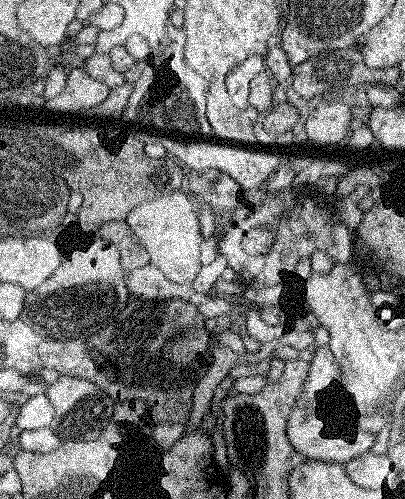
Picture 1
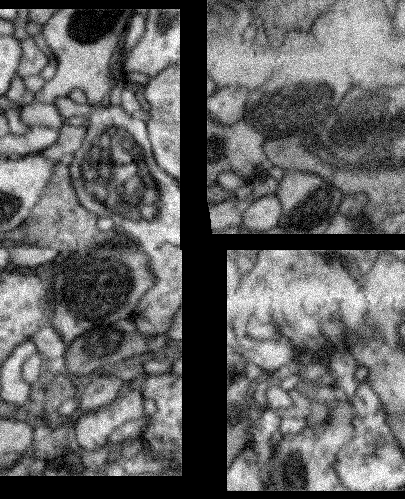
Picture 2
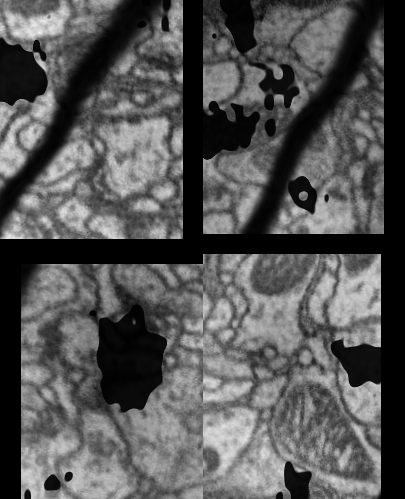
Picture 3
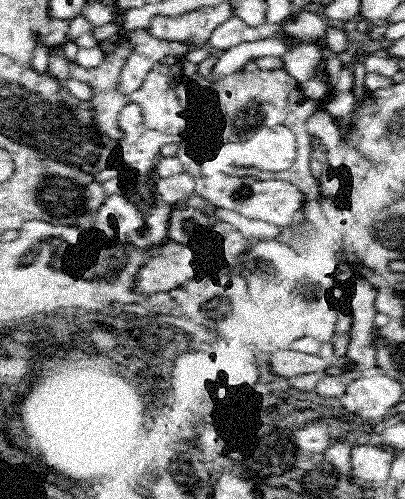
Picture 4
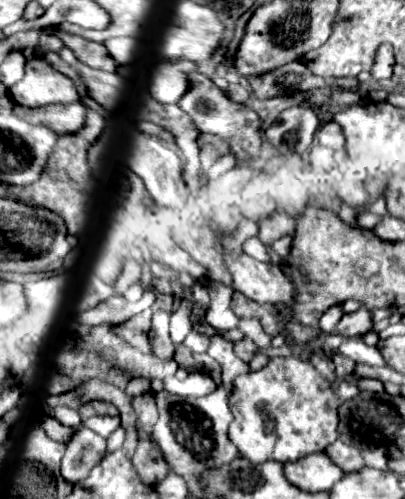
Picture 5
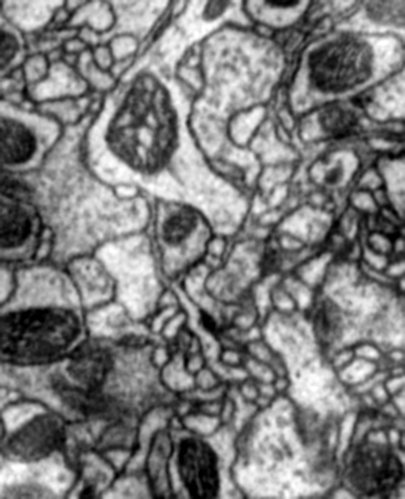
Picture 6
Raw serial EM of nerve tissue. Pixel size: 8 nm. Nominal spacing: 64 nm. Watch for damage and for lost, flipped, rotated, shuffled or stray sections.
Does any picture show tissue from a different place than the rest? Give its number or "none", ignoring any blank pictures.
4

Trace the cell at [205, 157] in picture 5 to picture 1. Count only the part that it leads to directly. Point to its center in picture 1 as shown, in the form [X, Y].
[284, 117]

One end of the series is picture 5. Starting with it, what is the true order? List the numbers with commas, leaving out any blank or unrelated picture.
5, 6, 1, 2, 3

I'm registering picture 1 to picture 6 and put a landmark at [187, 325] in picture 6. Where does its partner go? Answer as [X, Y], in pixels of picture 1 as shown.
[225, 287]

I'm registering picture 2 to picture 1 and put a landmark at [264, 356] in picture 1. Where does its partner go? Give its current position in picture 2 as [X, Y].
[302, 399]

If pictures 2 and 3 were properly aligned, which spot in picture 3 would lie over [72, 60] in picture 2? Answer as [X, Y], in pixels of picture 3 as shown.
[260, 310]

